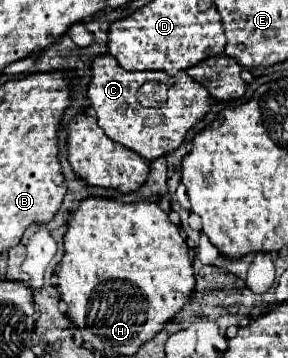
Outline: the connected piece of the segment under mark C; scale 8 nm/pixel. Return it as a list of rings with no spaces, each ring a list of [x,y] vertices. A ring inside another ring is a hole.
[[[111,54],[97,56],[93,60],[91,72],[93,78],[89,84],[89,100],[95,108],[99,126],[111,140],[123,144],[125,148],[131,148],[147,162],[177,150],[185,140],[189,128],[201,122],[211,110],[211,94],[207,92],[207,88],[203,88],[185,72],[179,72],[177,76],[169,76],[167,72],[127,72],[117,64],[117,60]],[[145,82],[167,84],[167,102],[157,108],[145,108],[141,104],[135,104],[135,94]]]

